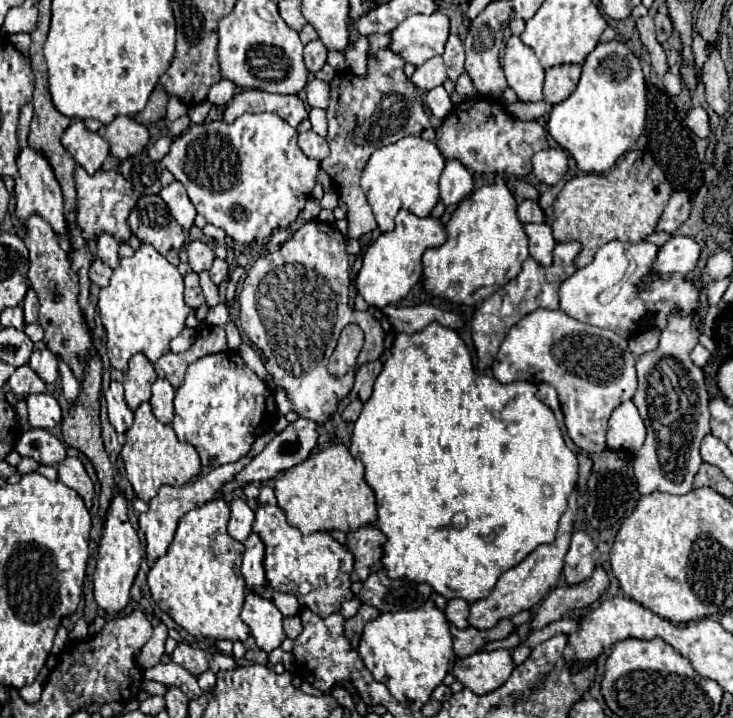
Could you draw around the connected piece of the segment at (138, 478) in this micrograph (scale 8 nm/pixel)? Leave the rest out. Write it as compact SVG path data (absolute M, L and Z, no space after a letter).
M149 402L141 404L135 410L135 422L127 430L125 436L127 436L127 440L125 440L121 458L125 462L127 478L133 484L137 498L141 498L143 502L149 502L151 498L155 498L163 484L183 486L183 484L191 482L195 476L199 476L201 462L199 462L199 454L195 452L195 448L191 444L179 442L173 428L169 424L161 424L153 416Z

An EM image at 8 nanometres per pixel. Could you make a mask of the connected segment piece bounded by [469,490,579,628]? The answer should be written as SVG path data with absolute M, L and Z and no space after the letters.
M573 490L573 494L569 496L569 508L565 510L565 514L559 520L559 532L557 532L557 540L553 544L541 544L537 546L521 564L517 564L515 568L507 570L499 582L495 584L495 588L491 590L491 594L483 600L477 600L475 604L471 604L471 614L469 614L469 624L475 628L491 628L495 626L501 618L511 618L515 614L519 614L521 610L531 610L533 606L537 606L545 594L557 586L557 580L561 576L563 570L563 558L569 550L569 542L571 542L571 532L573 532L573 518L577 512L577 494L579 490Z

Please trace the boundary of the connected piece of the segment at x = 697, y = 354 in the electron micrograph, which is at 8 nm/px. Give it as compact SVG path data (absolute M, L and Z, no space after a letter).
M697 344L697 346L693 348L693 352L691 352L691 360L693 360L695 366L703 368L703 366L707 364L707 360L709 360L709 352L707 352L707 348L701 346L701 344Z

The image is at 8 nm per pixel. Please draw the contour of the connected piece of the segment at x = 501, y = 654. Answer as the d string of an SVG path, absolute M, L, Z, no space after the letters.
M481 650L471 656L455 660L451 672L471 692L487 694L499 688L509 678L513 668L515 664L511 660L509 650Z

